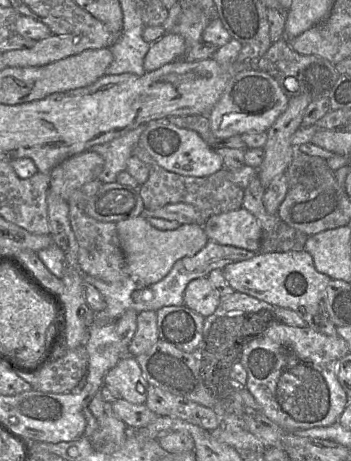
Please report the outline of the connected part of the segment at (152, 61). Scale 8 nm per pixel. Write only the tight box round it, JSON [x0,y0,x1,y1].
[144,32,185,73]

